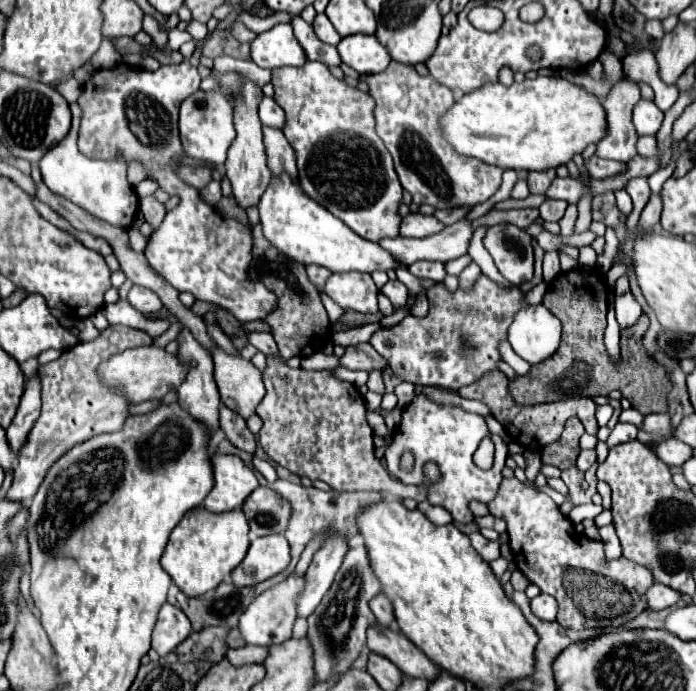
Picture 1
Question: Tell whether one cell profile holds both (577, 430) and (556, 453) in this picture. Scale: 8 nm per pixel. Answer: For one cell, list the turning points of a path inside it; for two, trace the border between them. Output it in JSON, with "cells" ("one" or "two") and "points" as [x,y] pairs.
{"cells":"one","points":[[568,443]]}

